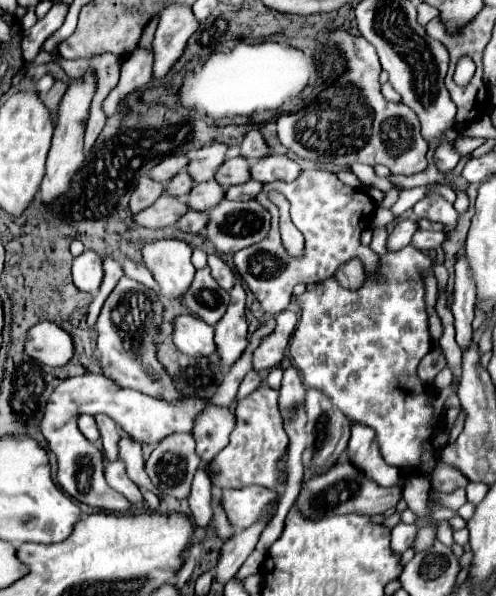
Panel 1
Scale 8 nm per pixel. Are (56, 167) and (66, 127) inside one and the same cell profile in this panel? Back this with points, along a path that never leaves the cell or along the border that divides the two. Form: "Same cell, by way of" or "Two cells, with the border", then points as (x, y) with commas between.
Same cell, by way of (66, 146)

